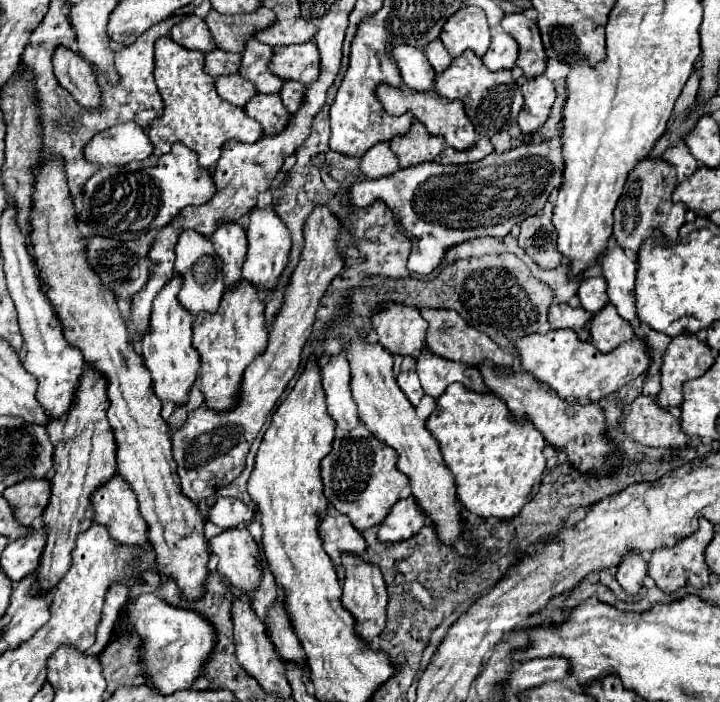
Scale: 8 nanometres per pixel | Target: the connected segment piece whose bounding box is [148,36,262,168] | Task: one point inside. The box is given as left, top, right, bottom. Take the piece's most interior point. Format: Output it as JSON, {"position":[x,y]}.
{"position":[193,114]}

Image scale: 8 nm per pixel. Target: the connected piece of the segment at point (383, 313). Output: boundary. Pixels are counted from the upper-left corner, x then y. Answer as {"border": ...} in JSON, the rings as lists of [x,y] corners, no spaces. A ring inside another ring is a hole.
{"border":[[[384,304],[380,312],[372,314],[372,328],[378,334],[378,342],[388,348],[392,354],[402,354],[402,356],[416,356],[424,344],[424,332],[428,324],[422,320],[418,308],[408,308],[404,304]]]}

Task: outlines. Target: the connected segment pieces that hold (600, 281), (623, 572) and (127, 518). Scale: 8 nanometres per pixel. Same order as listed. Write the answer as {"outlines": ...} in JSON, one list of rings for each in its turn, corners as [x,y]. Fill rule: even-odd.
{"outlines":[[[[602,276],[600,278],[584,278],[578,288],[578,298],[580,298],[580,306],[584,310],[588,310],[590,314],[596,314],[608,302],[606,280]]],[[[628,552],[624,560],[618,564],[616,580],[628,594],[636,594],[642,588],[642,580],[646,576],[646,560],[636,556],[636,552]]],[[[114,474],[108,482],[104,482],[104,486],[100,486],[92,494],[92,508],[94,508],[94,522],[108,526],[110,534],[118,542],[128,544],[128,546],[138,546],[138,548],[148,546],[148,526],[146,526],[142,514],[138,512],[136,494],[132,492],[132,488],[124,482],[124,478],[120,474]]]]}

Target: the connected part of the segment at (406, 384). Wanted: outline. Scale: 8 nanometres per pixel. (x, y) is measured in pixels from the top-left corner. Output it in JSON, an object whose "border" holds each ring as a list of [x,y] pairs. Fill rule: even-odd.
{"border":[[[410,370],[410,372],[400,372],[400,374],[398,374],[398,386],[400,386],[402,392],[408,396],[408,400],[410,400],[414,406],[418,406],[420,398],[424,396],[424,392],[422,392],[422,386],[420,386],[420,380],[418,380],[416,372],[414,372],[414,370]]]}

